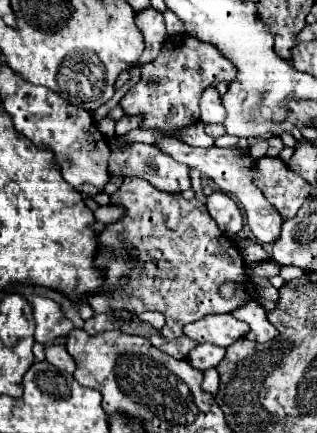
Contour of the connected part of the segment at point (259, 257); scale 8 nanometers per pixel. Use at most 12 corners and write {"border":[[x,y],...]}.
{"border":[[242,238],[238,247],[247,263],[270,260],[260,244]]}

